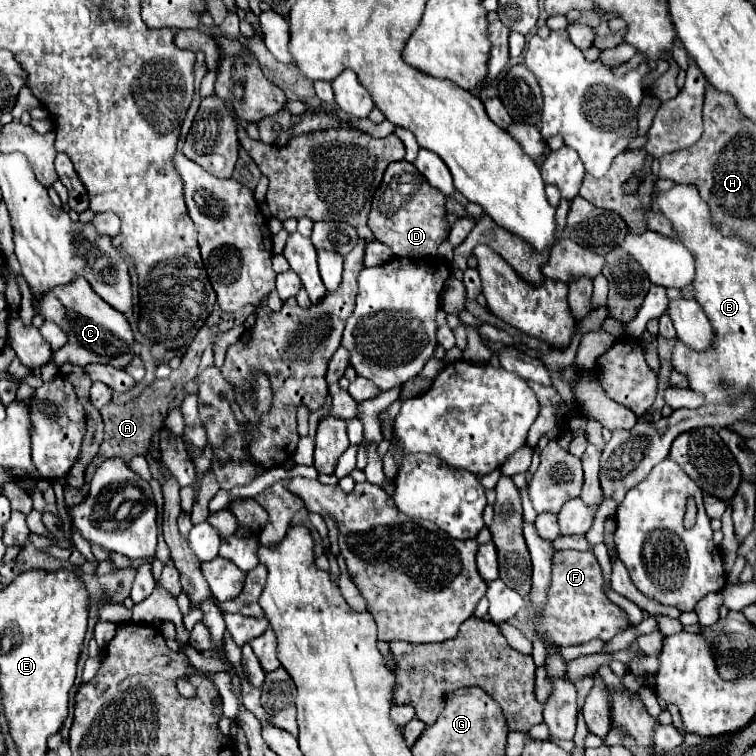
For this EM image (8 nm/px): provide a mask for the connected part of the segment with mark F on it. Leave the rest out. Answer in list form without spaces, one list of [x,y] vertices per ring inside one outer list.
[[[556,551],[552,563],[552,587],[542,615],[534,615],[532,605],[528,605],[516,617],[518,621],[532,623],[534,631],[540,637],[548,635],[562,647],[582,645],[592,639],[610,641],[614,635],[628,629],[630,621],[626,611],[612,603],[602,587],[604,579],[600,573],[600,565],[590,551]]]

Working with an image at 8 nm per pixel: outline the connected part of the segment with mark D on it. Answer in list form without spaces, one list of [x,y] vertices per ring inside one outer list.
[[[398,161],[386,167],[382,185],[374,193],[368,227],[380,243],[386,243],[398,257],[428,257],[436,255],[450,227],[446,223],[446,195],[438,193],[408,161]]]

